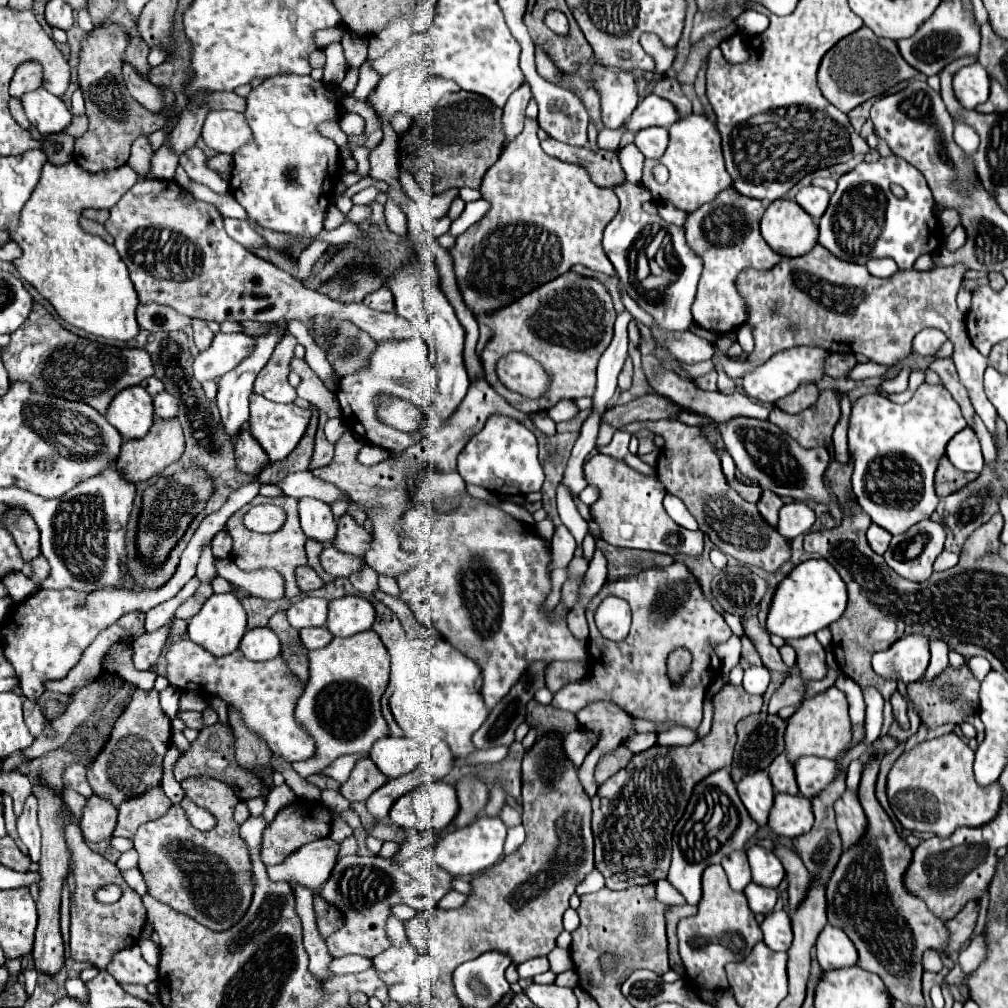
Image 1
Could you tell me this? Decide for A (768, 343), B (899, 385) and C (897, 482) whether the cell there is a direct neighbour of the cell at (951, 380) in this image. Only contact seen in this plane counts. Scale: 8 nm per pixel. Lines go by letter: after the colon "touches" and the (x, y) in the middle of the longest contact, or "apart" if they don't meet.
A: touches (963, 385)
B: apart
C: touches (957, 403)

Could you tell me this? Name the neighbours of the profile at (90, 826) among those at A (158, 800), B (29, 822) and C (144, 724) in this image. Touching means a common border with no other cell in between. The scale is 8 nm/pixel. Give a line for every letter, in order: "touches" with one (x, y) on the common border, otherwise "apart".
A: touches (116, 822)
B: apart
C: touches (106, 799)

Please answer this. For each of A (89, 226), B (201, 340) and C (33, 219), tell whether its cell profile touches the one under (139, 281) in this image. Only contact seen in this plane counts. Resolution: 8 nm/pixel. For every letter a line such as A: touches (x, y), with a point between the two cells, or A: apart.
A: touches (108, 232)
B: touches (198, 318)
C: touches (127, 271)

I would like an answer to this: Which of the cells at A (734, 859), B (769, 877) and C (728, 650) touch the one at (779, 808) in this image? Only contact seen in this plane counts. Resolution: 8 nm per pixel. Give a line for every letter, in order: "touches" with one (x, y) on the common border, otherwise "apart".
A: apart
B: apart
C: apart

